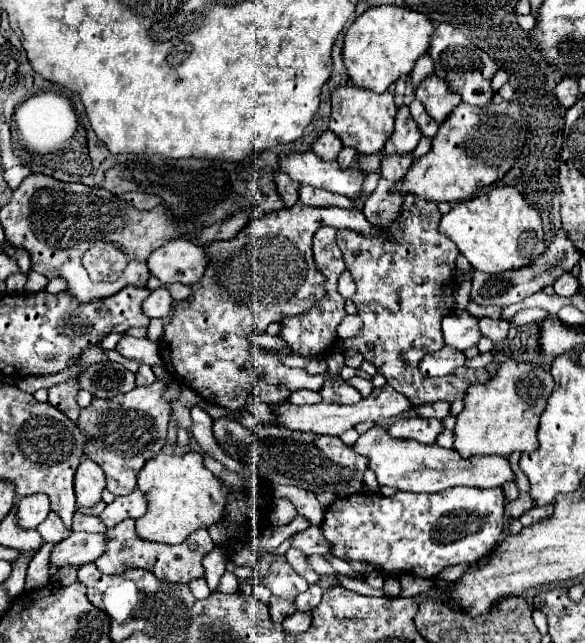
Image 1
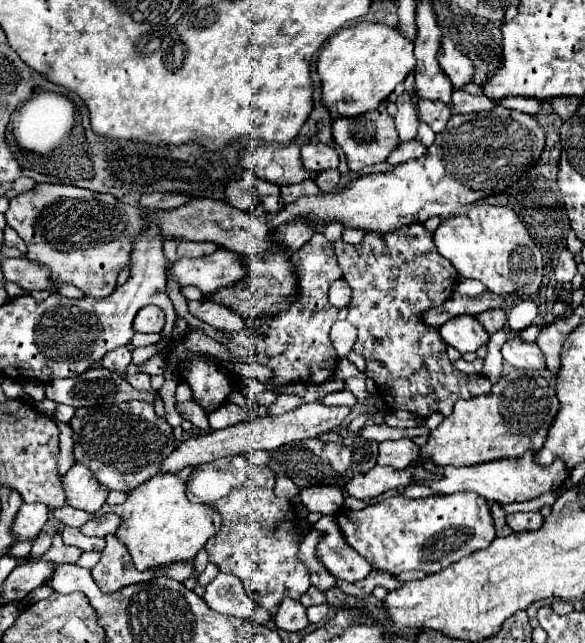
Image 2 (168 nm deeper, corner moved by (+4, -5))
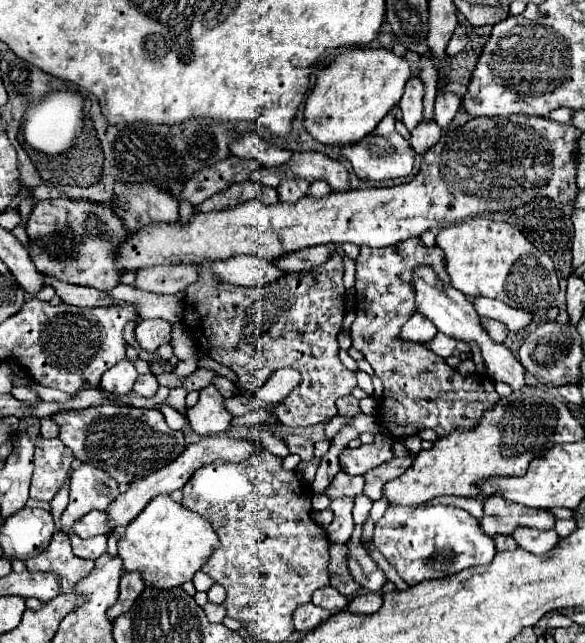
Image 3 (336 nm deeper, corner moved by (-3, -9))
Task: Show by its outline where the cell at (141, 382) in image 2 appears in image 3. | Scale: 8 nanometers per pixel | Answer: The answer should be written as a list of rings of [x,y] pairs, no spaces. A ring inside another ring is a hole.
[[[145,374],[145,376],[139,376],[137,382],[135,382],[135,392],[141,394],[141,396],[155,396],[159,384],[157,384],[157,378],[153,374]]]

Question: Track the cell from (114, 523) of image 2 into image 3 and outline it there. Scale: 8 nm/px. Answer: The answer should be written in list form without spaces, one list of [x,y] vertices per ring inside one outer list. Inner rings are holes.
[[[89,512],[83,518],[79,518],[73,524],[73,534],[77,534],[79,538],[91,538],[97,534],[109,534],[111,530],[107,530],[107,514],[105,512]]]

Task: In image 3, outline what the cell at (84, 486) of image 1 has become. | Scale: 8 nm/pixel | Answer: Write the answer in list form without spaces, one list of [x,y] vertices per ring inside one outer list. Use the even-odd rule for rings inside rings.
[[[81,464],[69,480],[69,504],[63,512],[63,532],[69,532],[73,522],[91,510],[105,510],[117,498],[117,482],[103,470]]]

